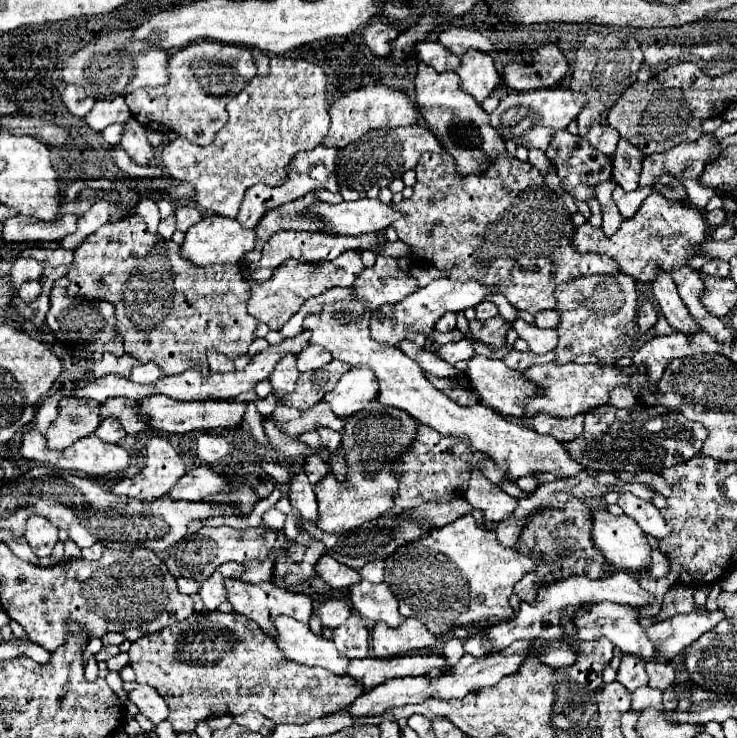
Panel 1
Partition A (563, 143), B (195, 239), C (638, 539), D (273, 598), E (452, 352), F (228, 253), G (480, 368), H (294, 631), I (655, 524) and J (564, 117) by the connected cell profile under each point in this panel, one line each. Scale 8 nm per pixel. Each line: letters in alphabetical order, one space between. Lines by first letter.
A
B F
C
D
E
G
H
I
J

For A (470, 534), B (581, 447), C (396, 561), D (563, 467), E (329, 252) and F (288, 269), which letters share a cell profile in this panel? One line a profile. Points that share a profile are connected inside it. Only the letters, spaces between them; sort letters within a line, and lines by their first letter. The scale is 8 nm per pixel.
A C
B
D
E
F

